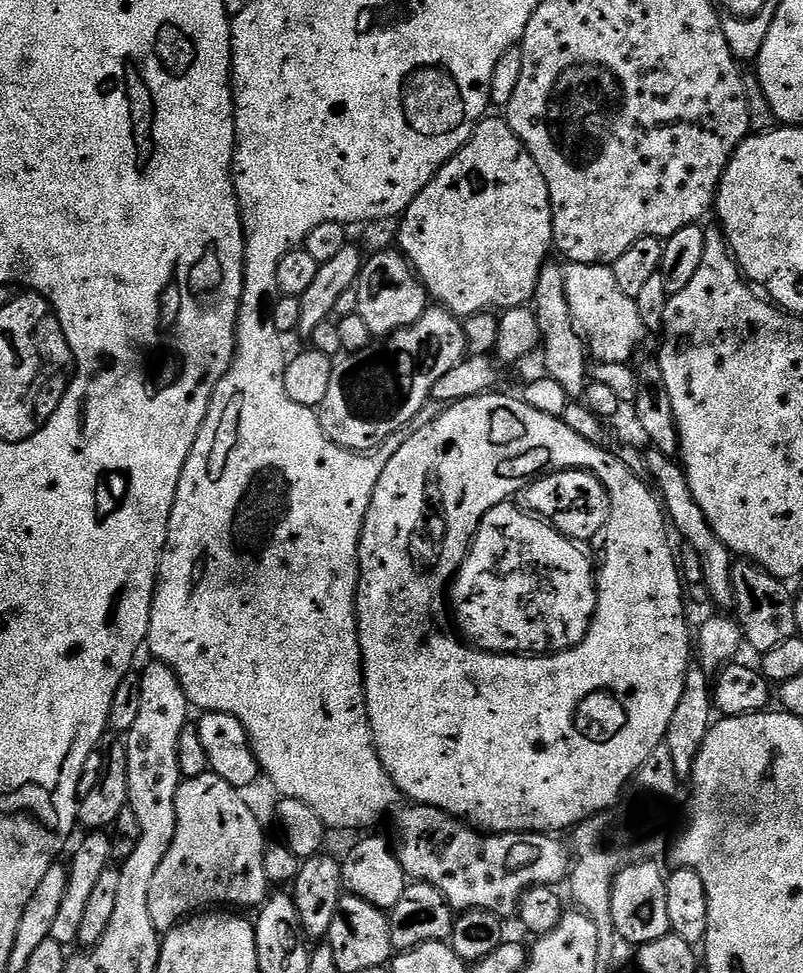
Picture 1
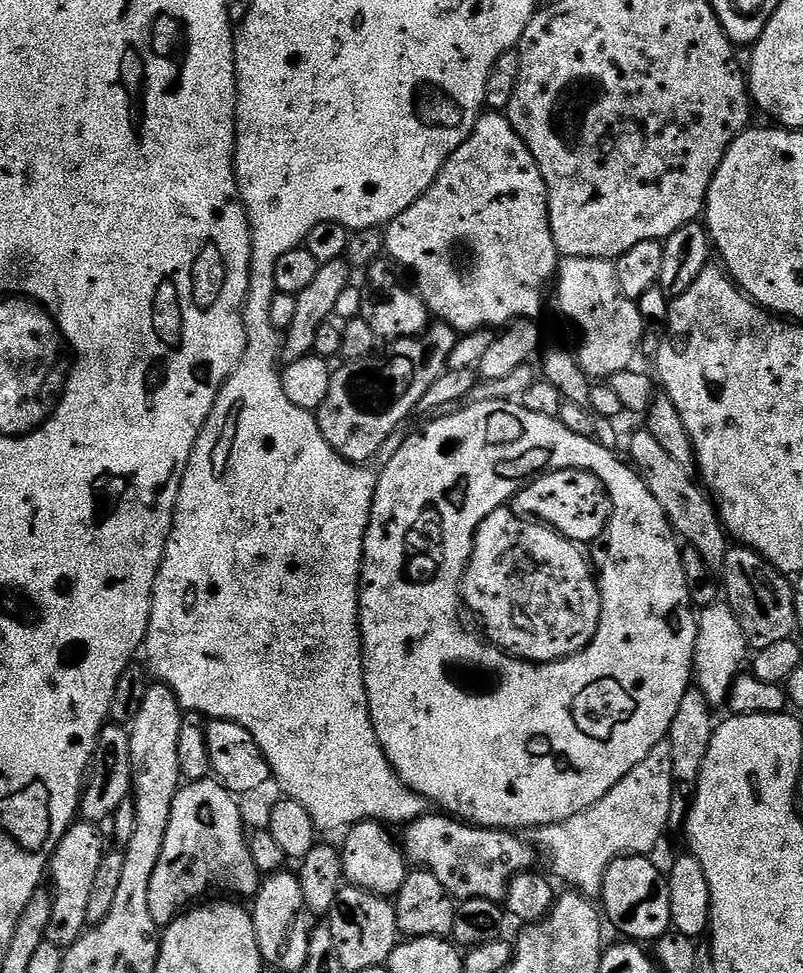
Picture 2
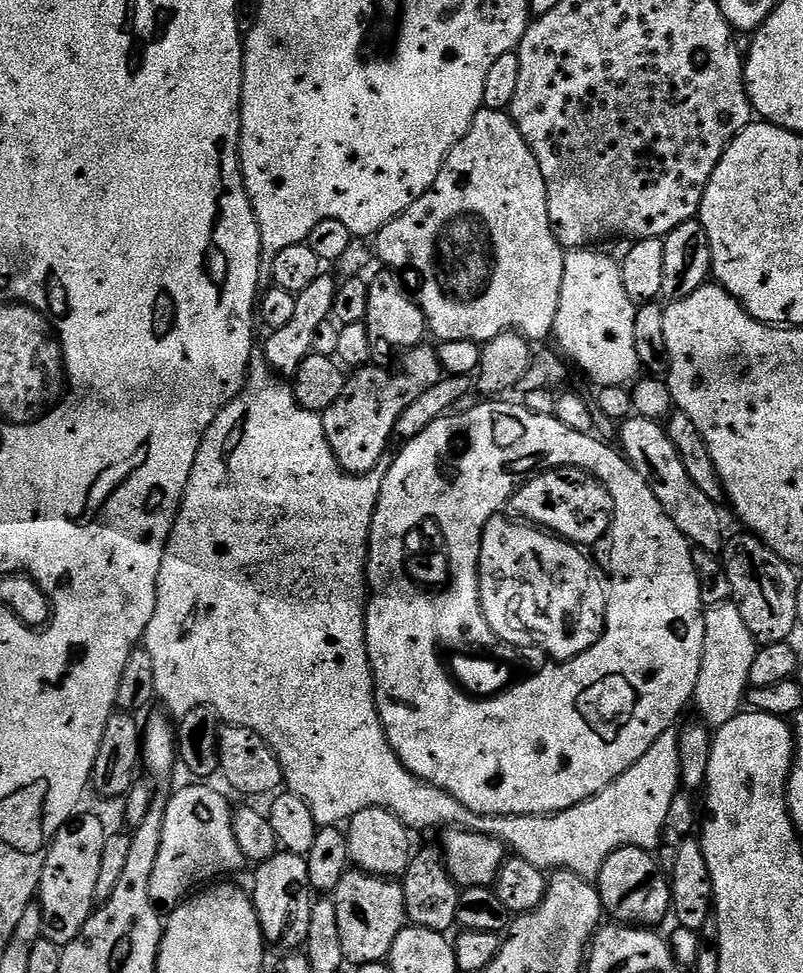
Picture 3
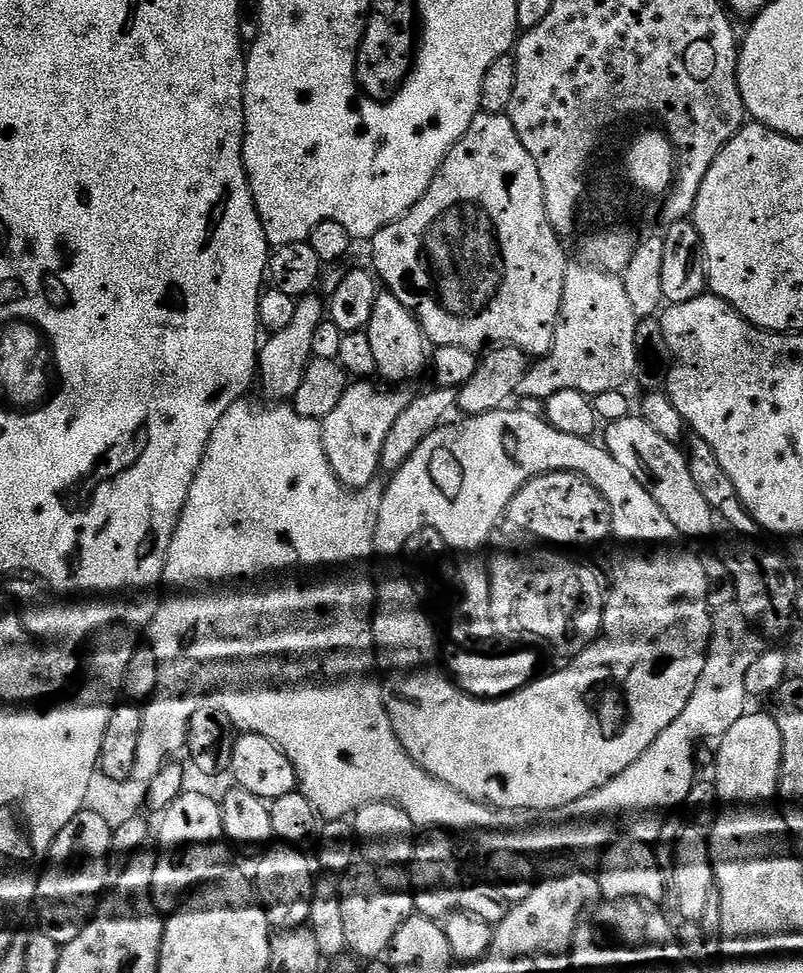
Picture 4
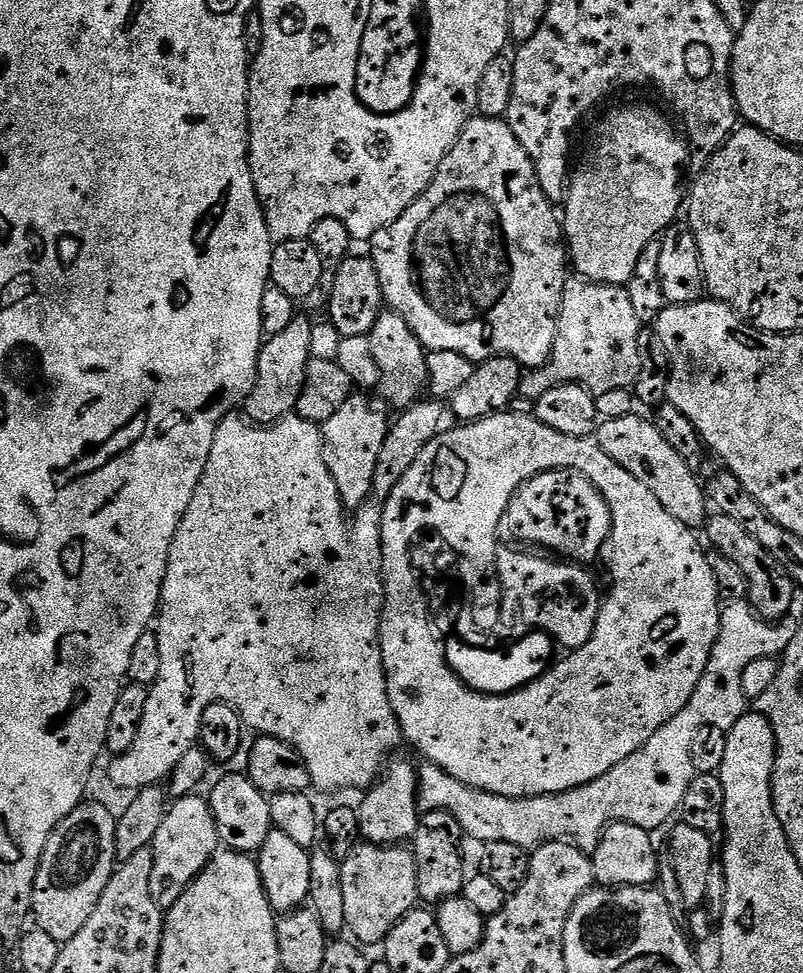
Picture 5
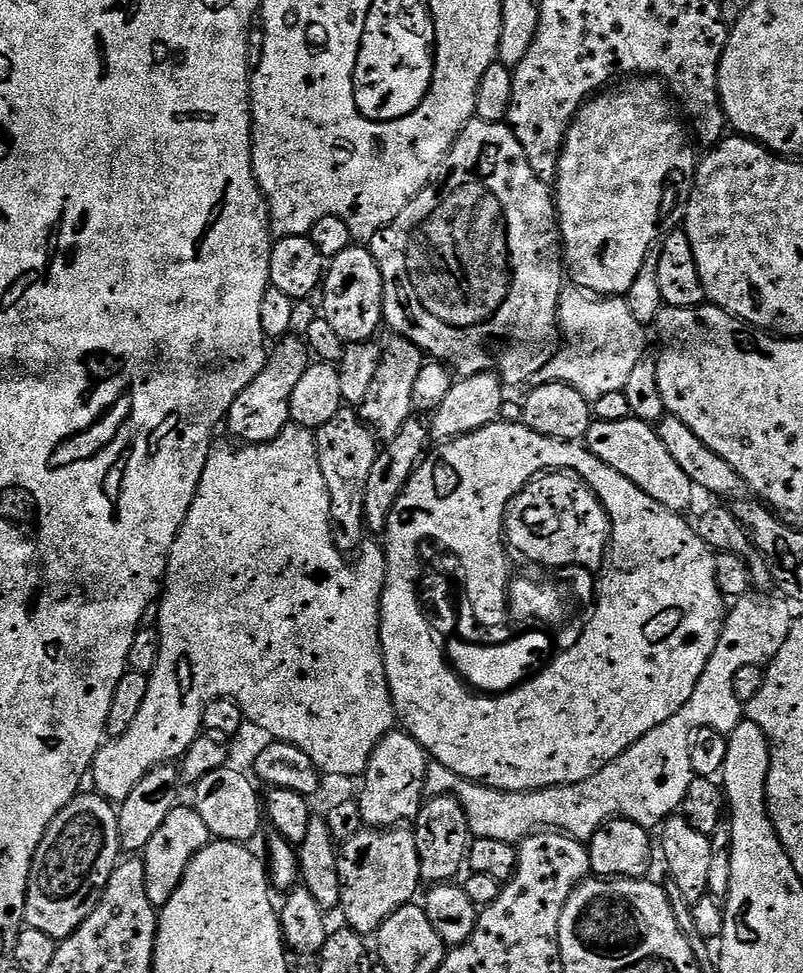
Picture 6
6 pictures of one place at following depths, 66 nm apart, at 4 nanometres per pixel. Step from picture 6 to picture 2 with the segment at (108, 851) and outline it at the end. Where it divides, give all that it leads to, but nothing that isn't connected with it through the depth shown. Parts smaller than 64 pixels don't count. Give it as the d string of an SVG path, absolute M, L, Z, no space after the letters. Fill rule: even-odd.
M76 822L69 828L67 834L62 837L60 845L56 847L56 852L52 856L50 861L52 917L50 918L50 926L46 926L44 938L54 946L61 948L61 950L67 950L79 936L84 935L89 927L86 918L86 906L90 903L90 889L92 889L96 875L94 865L102 862L105 851L106 844L100 835L99 827L92 822ZM64 856L68 856L68 860L72 864L80 864L85 860L88 867L85 868L85 872L80 868L68 868L64 872ZM64 888L68 892L64 892Z

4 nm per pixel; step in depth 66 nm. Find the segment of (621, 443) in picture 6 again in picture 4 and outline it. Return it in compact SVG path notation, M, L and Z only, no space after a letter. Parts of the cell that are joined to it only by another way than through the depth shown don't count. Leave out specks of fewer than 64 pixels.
M640 414L618 418L618 422L608 424L605 429L603 447L607 448L614 462L619 462L624 469L630 470L630 474L634 474L634 478L638 478L638 482L642 482L646 494L662 506L662 514L674 522L681 537L708 536L715 530L718 517L710 502L706 502L698 491L681 445L666 442L666 438L662 438L662 434L658 434L658 430L654 430L654 426L650 426L650 422L646 422Z

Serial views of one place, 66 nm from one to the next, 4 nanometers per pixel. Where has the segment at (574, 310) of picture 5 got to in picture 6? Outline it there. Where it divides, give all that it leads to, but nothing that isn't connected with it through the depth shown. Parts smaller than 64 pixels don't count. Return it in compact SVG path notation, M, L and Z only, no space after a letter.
M566 286L560 292L560 314L558 323L562 329L562 343L557 347L555 356L552 361L541 370L538 380L541 384L568 384L574 390L578 390L590 402L602 398L602 394L614 394L615 392L622 392L626 386L626 382L630 382L630 374L634 374L634 366L638 366L638 362L645 359L646 352L644 347L647 346L648 340L644 337L646 332L645 325L638 322L638 318L634 318L633 312L630 311L627 299L618 296L600 296L594 290L586 290L585 288L577 288L575 286Z

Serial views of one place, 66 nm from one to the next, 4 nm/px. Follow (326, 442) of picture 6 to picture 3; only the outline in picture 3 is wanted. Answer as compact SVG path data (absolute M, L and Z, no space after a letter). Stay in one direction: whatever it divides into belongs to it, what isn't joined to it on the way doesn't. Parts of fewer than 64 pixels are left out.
M425 342L416 345L415 348L407 349L401 355L404 357L389 370L388 376L384 376L383 370L376 365L376 362L355 369L345 379L342 394L338 394L338 402L334 402L322 413L326 442L330 442L330 450L334 454L334 458L350 475L365 476L368 472L377 471L381 467L380 459L383 458L384 451L388 448L388 439L393 439L398 414L402 414L402 410L406 410L406 406L410 406L410 402L414 402L414 398L426 394L426 390L430 390L430 386L434 386L442 378L440 353L435 347L431 348L430 344Z

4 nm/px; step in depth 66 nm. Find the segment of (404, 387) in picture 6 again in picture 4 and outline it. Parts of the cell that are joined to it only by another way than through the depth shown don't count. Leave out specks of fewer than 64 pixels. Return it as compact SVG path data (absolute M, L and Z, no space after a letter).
M384 290L379 293L374 302L374 314L366 329L370 338L370 347L376 363L376 376L392 386L404 386L407 380L412 380L420 371L425 371L430 360L430 348L418 318L409 308L402 306L394 294Z

